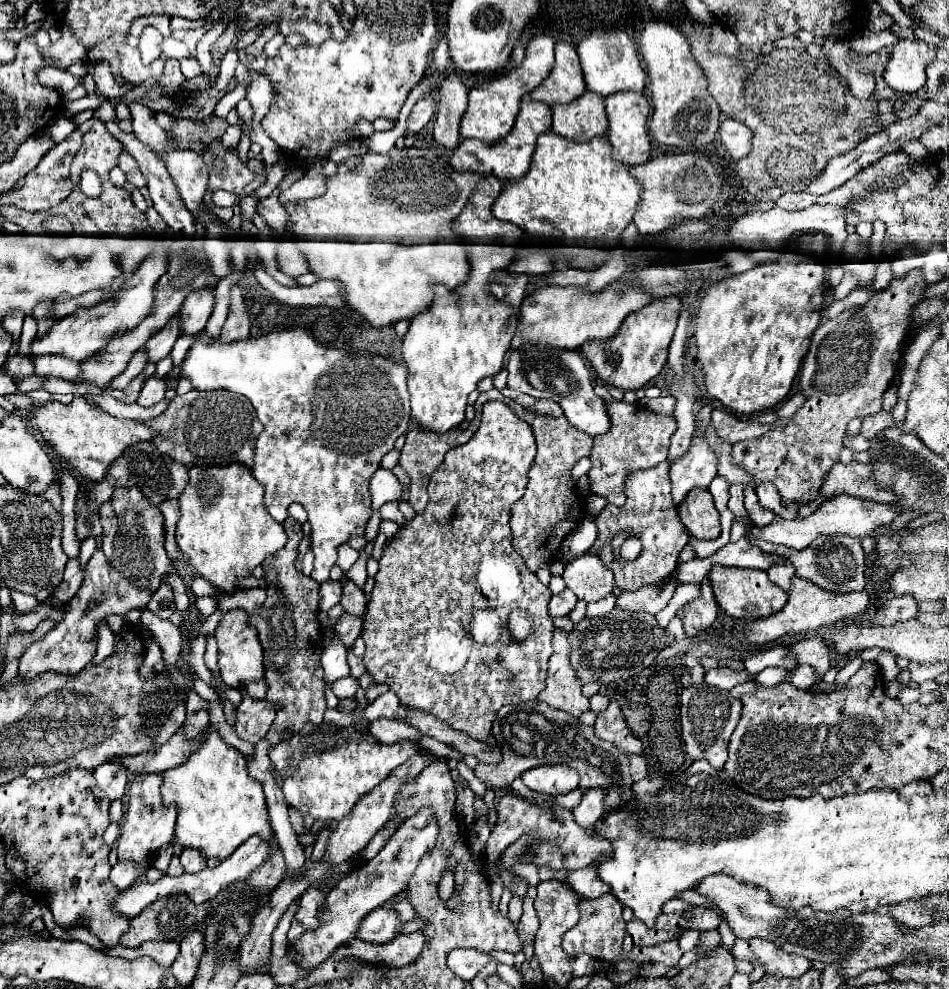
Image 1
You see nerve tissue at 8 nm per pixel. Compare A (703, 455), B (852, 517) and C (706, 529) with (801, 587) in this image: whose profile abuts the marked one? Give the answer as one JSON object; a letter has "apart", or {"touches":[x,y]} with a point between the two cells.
{"A":"apart","B":"apart","C":"apart"}

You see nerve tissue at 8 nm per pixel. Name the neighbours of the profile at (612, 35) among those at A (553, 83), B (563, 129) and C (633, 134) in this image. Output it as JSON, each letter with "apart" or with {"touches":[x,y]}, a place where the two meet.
{"A":{"touches":[580,67]},"B":{"touches":[595,92]},"C":{"touches":[618,91]}}

